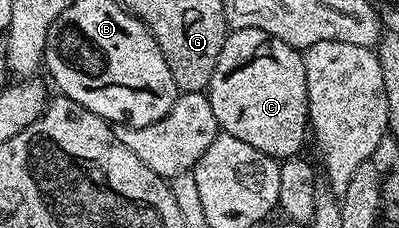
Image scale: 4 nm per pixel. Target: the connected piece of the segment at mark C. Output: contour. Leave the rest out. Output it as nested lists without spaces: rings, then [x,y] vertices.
[[[236,28],[228,35],[225,46],[221,46],[221,58],[213,66],[213,78],[205,89],[209,106],[213,106],[213,118],[217,118],[220,129],[241,142],[249,142],[253,150],[272,156],[276,162],[288,160],[290,156],[304,151],[303,143],[309,140],[309,121],[307,118],[307,79],[303,52],[298,48],[281,42],[265,30]]]

